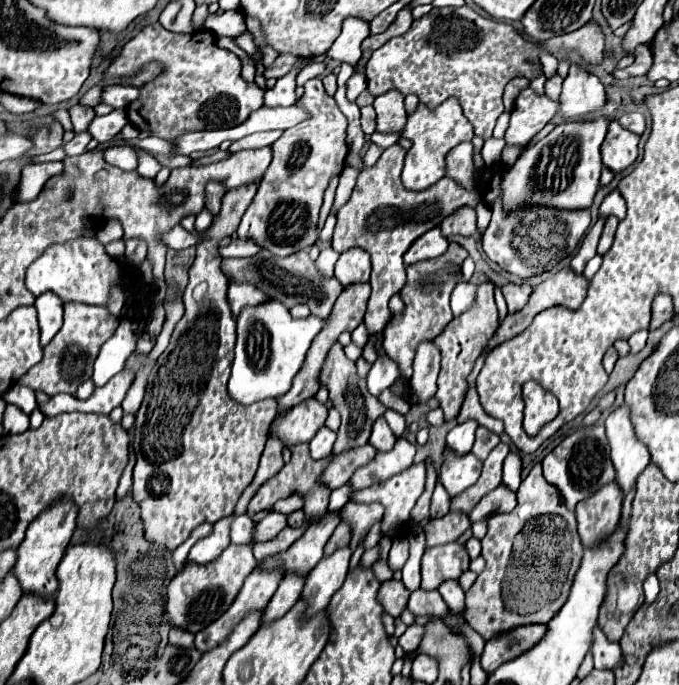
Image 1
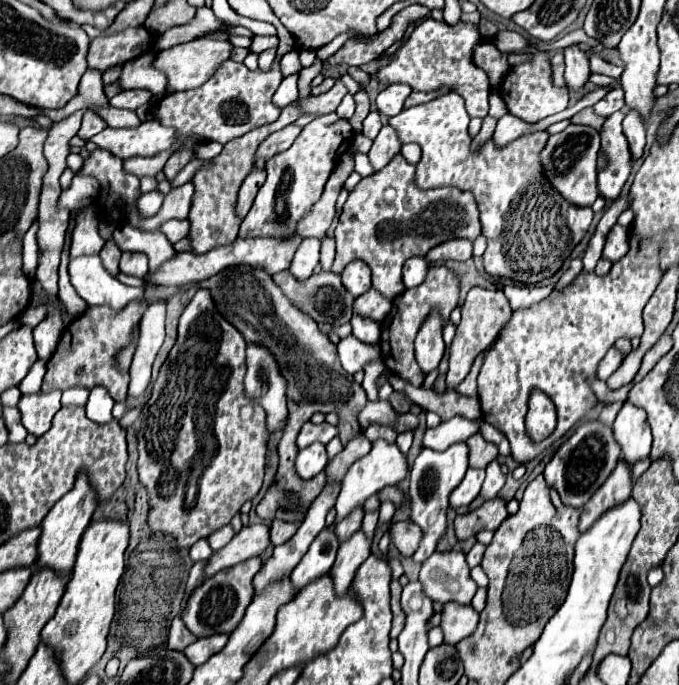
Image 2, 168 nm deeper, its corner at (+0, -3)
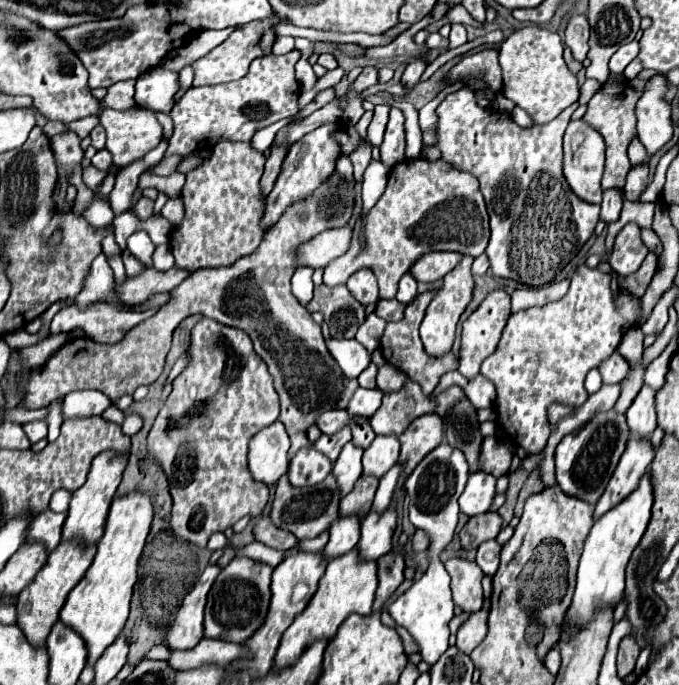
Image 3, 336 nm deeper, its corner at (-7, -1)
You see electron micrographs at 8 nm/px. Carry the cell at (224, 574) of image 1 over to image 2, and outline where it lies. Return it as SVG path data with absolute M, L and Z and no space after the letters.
M249 558L245 562L239 562L227 570L217 572L215 576L207 578L203 584L195 588L195 592L189 596L187 606L181 614L185 626L197 636L211 636L219 632L233 632L235 626L241 622L245 608L249 606L253 598L253 586L251 580L261 568L261 558Z

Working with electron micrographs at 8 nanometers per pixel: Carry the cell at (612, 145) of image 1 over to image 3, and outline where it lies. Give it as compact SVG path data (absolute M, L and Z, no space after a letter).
M604 190L604 200L602 200L602 210L600 210L600 220L604 224L616 222L620 218L620 210L622 210L622 190Z

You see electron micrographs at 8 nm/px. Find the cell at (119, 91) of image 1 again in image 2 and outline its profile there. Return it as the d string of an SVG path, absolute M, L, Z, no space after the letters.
M123 90L117 96L109 100L111 106L115 108L127 108L127 110L137 110L143 104L151 102L151 92L149 90Z

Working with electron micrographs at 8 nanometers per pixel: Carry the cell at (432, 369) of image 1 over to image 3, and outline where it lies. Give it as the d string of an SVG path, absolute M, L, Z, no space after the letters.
M462 256L462 260L456 264L456 268L452 272L448 272L442 280L442 288L436 292L436 296L432 298L426 316L422 320L420 326L420 338L424 344L424 350L430 356L442 356L446 352L452 350L454 344L454 332L456 332L456 324L462 316L462 312L466 310L466 306L472 300L472 292L474 292L474 274L472 274L472 256Z

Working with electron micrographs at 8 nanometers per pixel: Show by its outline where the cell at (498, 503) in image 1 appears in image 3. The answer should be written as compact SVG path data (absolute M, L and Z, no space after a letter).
M488 512L482 516L474 516L460 530L460 542L464 550L476 550L482 542L494 540L502 528L502 518L498 512Z

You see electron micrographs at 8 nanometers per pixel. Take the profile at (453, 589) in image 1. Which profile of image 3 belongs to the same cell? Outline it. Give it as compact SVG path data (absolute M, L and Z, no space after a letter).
M478 610L478 612L470 614L470 618L460 626L460 630L456 634L458 652L470 654L484 640L486 630L488 630L486 618L488 618L488 612L486 610Z

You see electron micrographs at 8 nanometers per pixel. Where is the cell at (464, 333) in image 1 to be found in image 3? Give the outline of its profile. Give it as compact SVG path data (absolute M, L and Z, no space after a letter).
M504 290L490 292L484 302L478 306L476 312L472 312L464 324L462 324L462 342L460 342L460 374L466 378L474 378L480 372L480 364L496 350L496 344L502 336L502 330L506 326L506 320L510 318L510 296Z

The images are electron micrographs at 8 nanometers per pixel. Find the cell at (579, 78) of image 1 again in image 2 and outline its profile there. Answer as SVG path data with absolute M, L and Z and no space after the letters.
M577 46L565 48L565 82L571 90L581 90L589 82L589 58Z

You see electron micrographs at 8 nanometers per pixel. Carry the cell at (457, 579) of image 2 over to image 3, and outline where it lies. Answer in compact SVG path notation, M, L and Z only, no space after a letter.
M452 558L446 562L446 570L452 578L452 598L454 604L464 612L478 612L484 604L482 596L482 570L476 562L468 562L462 558Z

